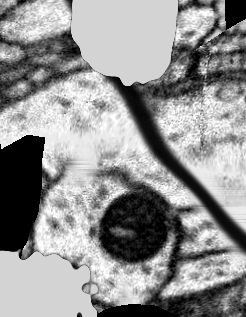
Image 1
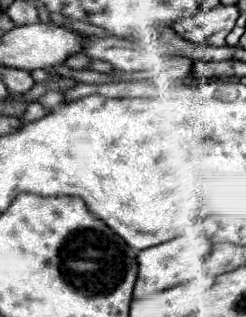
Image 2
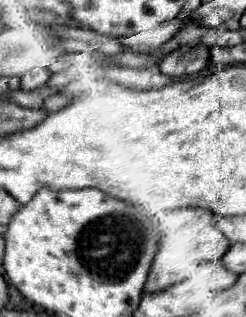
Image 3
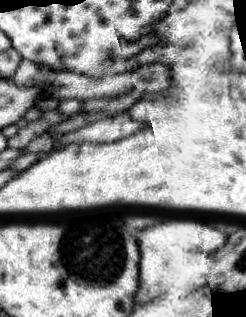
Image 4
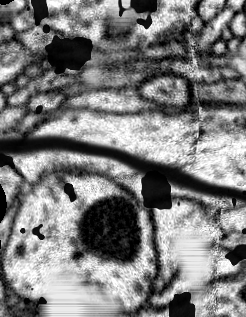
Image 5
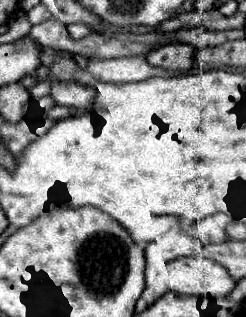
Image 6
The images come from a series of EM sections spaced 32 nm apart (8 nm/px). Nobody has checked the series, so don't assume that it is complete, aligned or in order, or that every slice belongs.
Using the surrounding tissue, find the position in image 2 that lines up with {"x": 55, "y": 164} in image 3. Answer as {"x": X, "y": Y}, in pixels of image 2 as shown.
{"x": 39, "y": 169}

